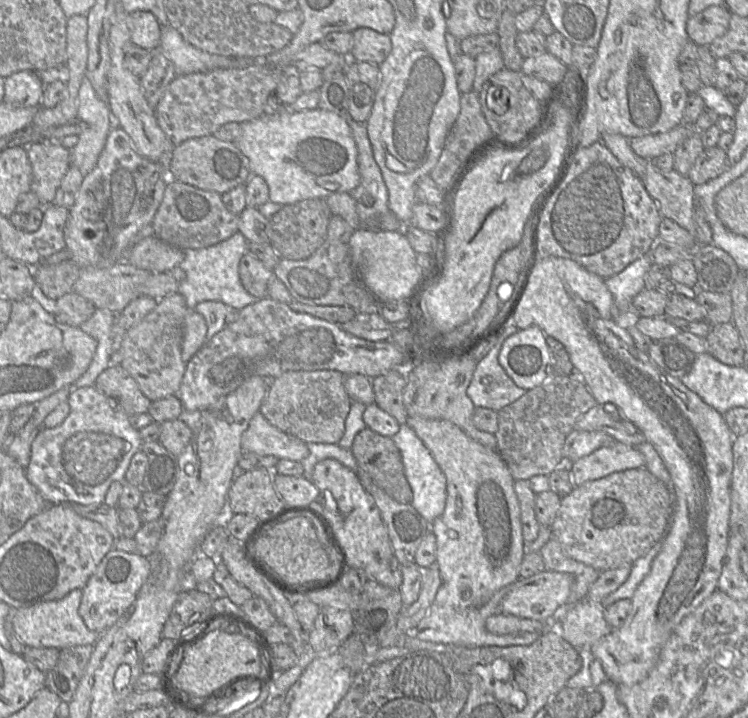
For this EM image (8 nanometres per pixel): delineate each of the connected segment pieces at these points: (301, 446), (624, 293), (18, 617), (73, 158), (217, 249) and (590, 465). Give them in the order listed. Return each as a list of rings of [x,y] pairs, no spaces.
[[[260,411],[252,417],[242,434],[241,445],[243,450],[254,452],[259,457],[272,455],[278,459],[302,461],[309,455],[307,443],[271,425]]]
[[[645,254],[620,273],[605,279],[613,296],[612,318],[625,329],[635,324],[637,318],[641,318],[631,309],[632,300],[646,287],[646,276],[651,265],[651,255]]]
[[[75,589],[62,599],[16,609],[13,618],[15,633],[27,647],[62,650],[73,646],[94,645],[100,634],[88,629],[79,614],[82,593],[83,589]]]
[[[87,77],[83,79],[79,89],[77,118],[85,123],[85,129],[79,135],[77,144],[70,149],[70,161],[72,165],[75,165],[80,170],[83,176],[86,176],[96,166],[104,149],[108,133],[115,124],[108,102],[96,94]]]
[[[237,231],[215,245],[184,250],[185,257],[178,266],[185,272],[186,277],[179,282],[178,292],[185,298],[188,309],[194,309],[202,301],[216,300],[240,310],[260,300],[245,290],[239,276],[239,262],[248,252],[247,243],[243,234]]]
[[[615,441],[569,464],[571,482],[578,487],[615,472],[643,468],[645,463],[645,457],[636,447]]]

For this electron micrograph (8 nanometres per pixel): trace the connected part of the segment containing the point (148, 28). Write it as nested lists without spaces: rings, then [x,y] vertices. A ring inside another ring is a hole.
[[[135,11],[128,16],[130,41],[132,44],[146,50],[154,51],[161,39],[162,24],[149,11]]]

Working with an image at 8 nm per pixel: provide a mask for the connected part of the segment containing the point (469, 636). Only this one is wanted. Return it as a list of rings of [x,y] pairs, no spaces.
[[[409,417],[406,423],[423,441],[446,477],[447,499],[443,514],[430,525],[436,536],[436,564],[440,571],[441,586],[425,617],[405,635],[444,644],[465,647],[508,647],[530,645],[542,633],[517,632],[498,635],[485,627],[486,619],[500,612],[501,601],[507,588],[517,581],[519,568],[527,551],[525,547],[519,501],[514,490],[513,476],[497,450],[491,450],[469,437],[448,420]]]

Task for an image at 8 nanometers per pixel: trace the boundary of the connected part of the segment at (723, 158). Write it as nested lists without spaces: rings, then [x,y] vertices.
[[[717,145],[700,153],[687,177],[694,185],[701,185],[716,178],[728,167],[727,153]]]

